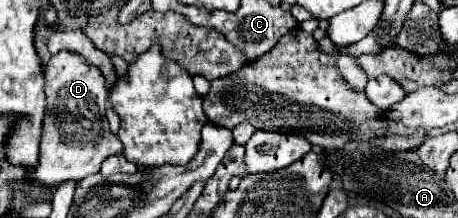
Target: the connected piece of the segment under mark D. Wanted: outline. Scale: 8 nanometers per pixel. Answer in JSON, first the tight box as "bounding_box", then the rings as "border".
{"bounding_box":[33,50,123,188],"border":[[[69,50],[53,54],[45,66],[45,94],[47,116],[41,140],[39,168],[33,170],[35,180],[49,188],[57,188],[57,184],[65,180],[79,182],[85,176],[97,174],[105,158],[123,152],[121,142],[115,134],[111,134],[109,122],[105,118],[107,86],[97,66]]]}

